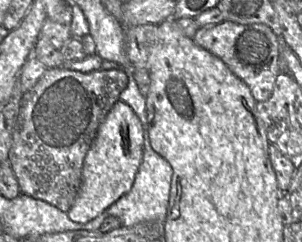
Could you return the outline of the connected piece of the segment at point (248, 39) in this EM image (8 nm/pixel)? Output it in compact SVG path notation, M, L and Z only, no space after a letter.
M223 21L215 26L199 28L193 41L220 58L249 87L256 102L267 101L280 73L281 37L265 24L238 24Z

